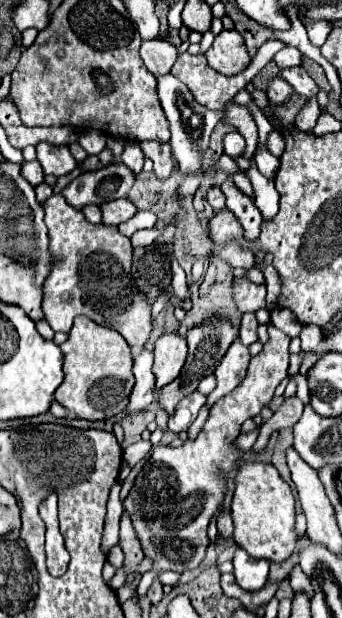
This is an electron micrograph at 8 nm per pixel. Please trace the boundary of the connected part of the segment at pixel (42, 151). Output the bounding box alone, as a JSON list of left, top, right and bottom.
[36,142,76,176]

